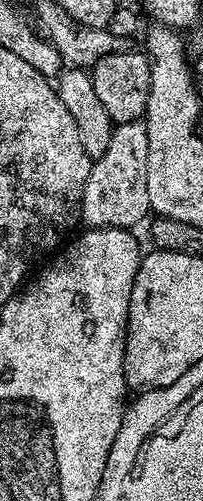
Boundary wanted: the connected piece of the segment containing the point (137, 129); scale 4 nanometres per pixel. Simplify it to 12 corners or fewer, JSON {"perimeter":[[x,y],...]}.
{"perimeter":[[116,124],[83,189],[86,228],[150,214],[147,129]]}

